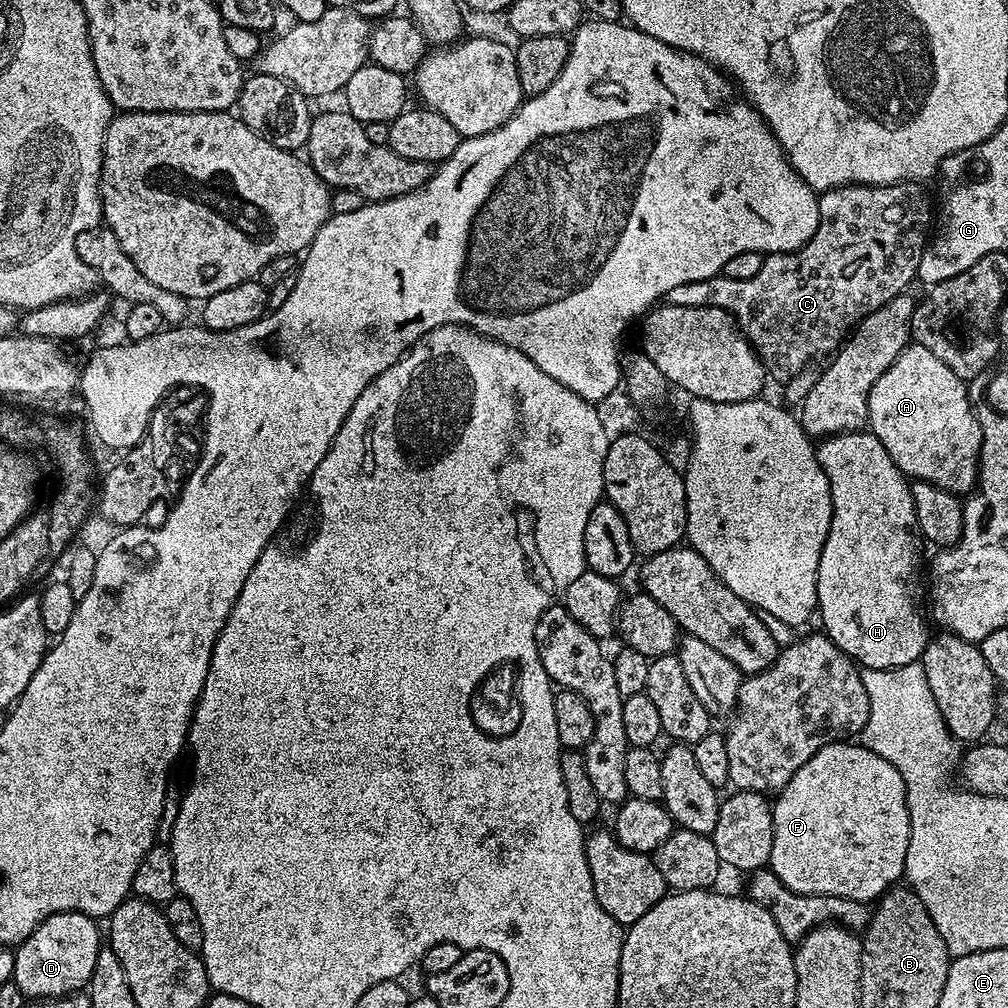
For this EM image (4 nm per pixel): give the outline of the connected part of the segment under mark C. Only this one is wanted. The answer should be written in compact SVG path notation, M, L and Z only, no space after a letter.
M901 182L898 184L843 184L840 188L831 188L828 192L819 193L820 221L818 222L818 230L814 230L814 238L810 238L810 242L803 244L798 251L774 252L765 255L762 262L762 270L758 270L758 274L754 274L754 278L735 280L734 278L726 278L721 274L711 276L705 280L699 280L698 282L682 282L682 286L674 286L674 290L668 292L666 297L667 303L674 306L726 310L738 321L739 327L746 333L748 343L752 345L753 350L756 351L756 357L764 365L765 373L769 377L777 376L780 382L787 381L789 378L796 376L797 373L803 372L809 366L812 366L812 363L819 356L824 356L823 358L831 357L836 349L848 339L852 329L862 322L862 318L866 318L871 312L878 310L878 306L890 302L890 298L901 295L907 289L904 287L911 280L915 281L917 279L918 262L922 262L924 245L929 243L930 229L934 224L933 201L931 204L928 201L927 194L920 188L923 187L916 182Z

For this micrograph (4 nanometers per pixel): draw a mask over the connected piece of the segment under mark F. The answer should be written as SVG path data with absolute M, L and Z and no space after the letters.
M837 742L822 746L775 797L772 817L774 842L768 864L772 873L798 894L876 902L903 877L906 850L910 846L906 786L895 766L886 762L886 758L878 758L863 743Z

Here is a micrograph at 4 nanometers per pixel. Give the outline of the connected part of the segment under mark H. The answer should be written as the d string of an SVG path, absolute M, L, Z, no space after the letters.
M871 430L858 432L841 432L838 436L829 436L819 441L816 448L816 457L820 463L820 469L826 474L830 484L832 495L832 521L826 542L822 546L822 554L818 562L818 590L816 591L816 606L818 617L824 625L822 631L829 636L846 655L851 656L861 669L865 668L897 668L907 664L915 664L924 655L924 647L930 639L928 624L924 621L924 604L926 608L926 584L920 581L920 544L922 537L920 529L916 527L916 515L914 514L914 502L912 501L912 490L909 477L894 466L894 458L886 454L886 446L878 442L878 438Z

